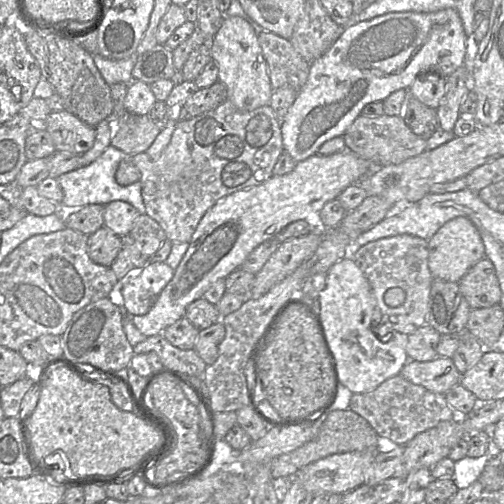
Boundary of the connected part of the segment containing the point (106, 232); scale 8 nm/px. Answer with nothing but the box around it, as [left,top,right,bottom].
[87,227,121,267]

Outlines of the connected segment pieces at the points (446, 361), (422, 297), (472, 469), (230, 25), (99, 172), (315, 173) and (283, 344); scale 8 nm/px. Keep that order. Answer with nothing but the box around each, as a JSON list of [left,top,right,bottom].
[[399,356,462,395],[353,234,433,334],[452,425,501,489],[210,16,273,111],[55,146,145,214],[131,150,375,336],[252,304,335,421]]

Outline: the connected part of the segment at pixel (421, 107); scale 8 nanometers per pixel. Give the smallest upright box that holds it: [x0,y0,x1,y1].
[402,96,440,140]

